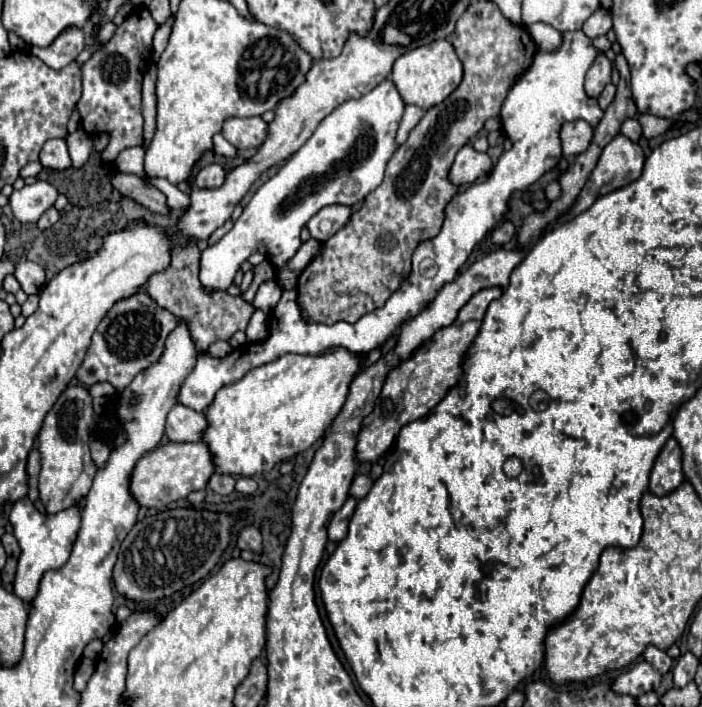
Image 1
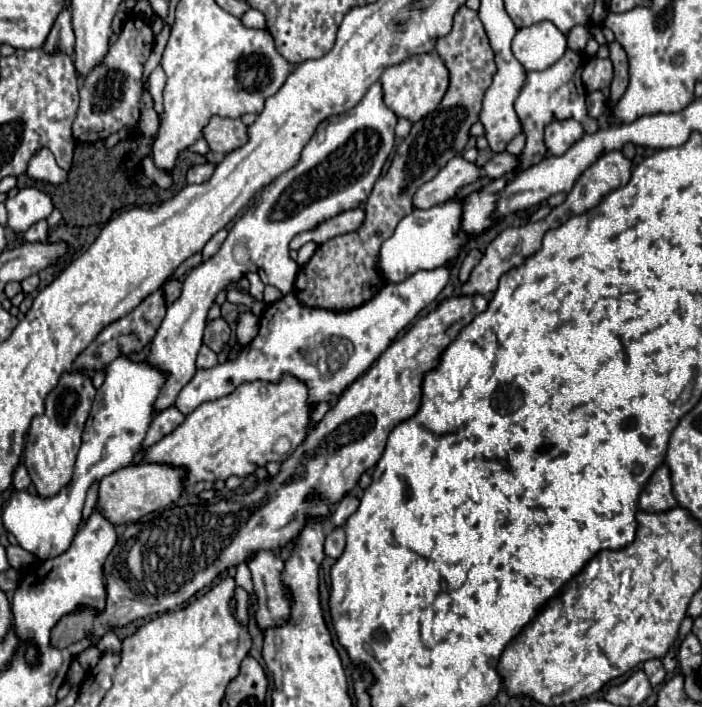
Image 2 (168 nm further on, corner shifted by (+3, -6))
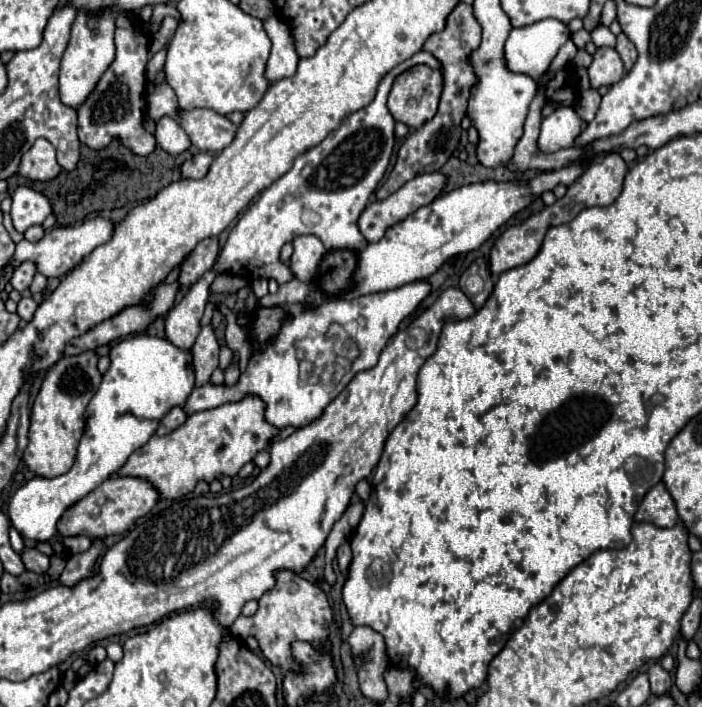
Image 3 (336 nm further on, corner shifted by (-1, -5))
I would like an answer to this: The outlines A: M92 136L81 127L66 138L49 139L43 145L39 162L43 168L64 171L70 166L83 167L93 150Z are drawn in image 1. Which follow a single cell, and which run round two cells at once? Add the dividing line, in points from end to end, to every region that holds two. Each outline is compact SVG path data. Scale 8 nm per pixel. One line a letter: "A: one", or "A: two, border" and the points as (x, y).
A: two, border (66, 138), (66, 145), (72, 165)

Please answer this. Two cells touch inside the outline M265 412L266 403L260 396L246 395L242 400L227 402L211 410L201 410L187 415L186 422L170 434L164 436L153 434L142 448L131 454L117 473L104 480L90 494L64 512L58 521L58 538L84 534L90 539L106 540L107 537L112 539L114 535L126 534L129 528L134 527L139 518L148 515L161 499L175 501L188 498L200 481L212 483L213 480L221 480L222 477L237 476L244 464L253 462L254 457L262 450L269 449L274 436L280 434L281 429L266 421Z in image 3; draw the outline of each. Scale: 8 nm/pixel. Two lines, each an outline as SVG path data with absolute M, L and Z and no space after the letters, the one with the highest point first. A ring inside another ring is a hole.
M246 395L242 400L227 402L211 410L201 410L192 415L187 415L186 422L170 434L164 436L153 434L142 448L138 448L131 454L117 474L119 476L146 478L158 488L160 499L175 501L188 498L192 495L198 482L212 483L213 480L221 480L222 477L237 476L244 464L253 462L254 457L262 450L269 449L269 446L273 444L272 439L280 434L281 429L266 421L265 412L266 403L260 396Z
M115 473L64 512L58 521L58 538L84 534L90 539L126 534L139 518L145 517L160 501L160 492L146 478L119 476Z

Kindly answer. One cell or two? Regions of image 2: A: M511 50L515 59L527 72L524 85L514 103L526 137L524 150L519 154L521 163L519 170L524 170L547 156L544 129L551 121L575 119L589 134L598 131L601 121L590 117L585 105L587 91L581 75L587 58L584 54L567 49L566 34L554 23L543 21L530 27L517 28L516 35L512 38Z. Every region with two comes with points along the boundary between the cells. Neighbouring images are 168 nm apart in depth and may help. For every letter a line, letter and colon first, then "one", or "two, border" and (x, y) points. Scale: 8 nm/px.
A: two, border (567, 49), (557, 60), (545, 68), (527, 72)

